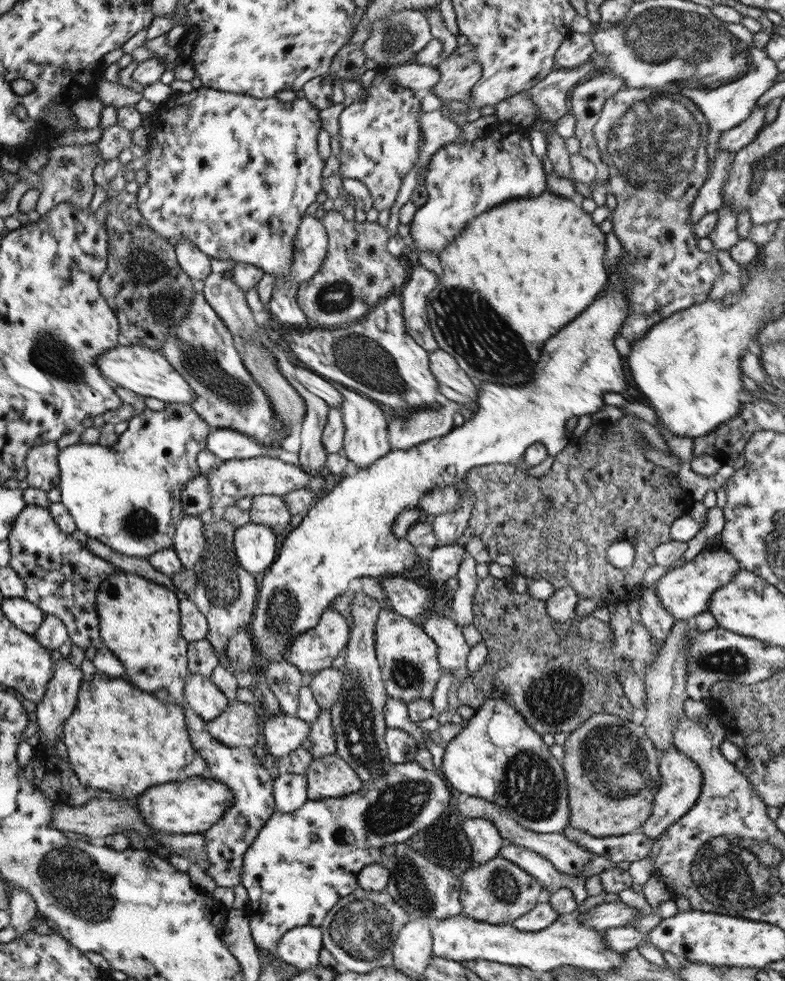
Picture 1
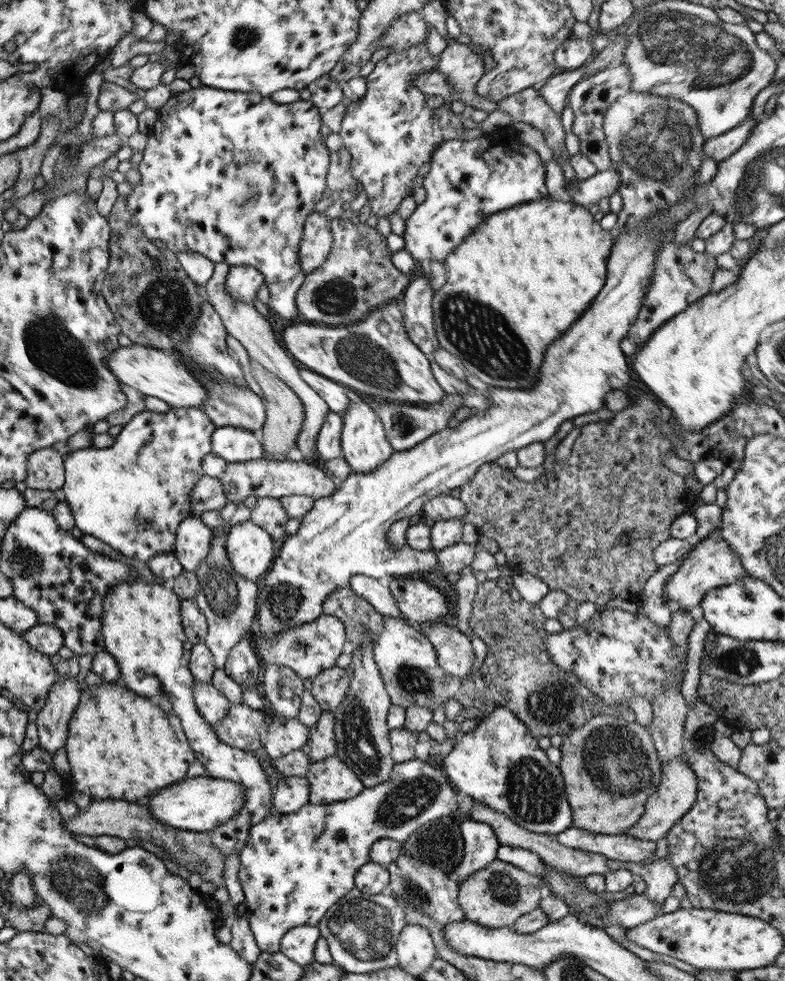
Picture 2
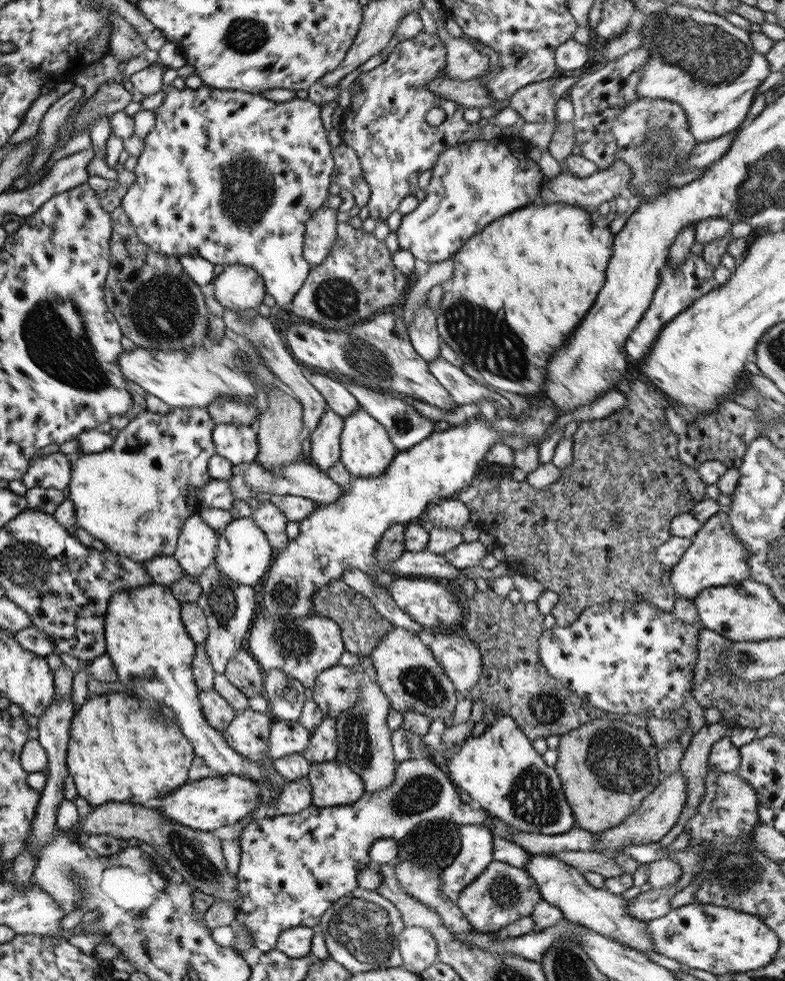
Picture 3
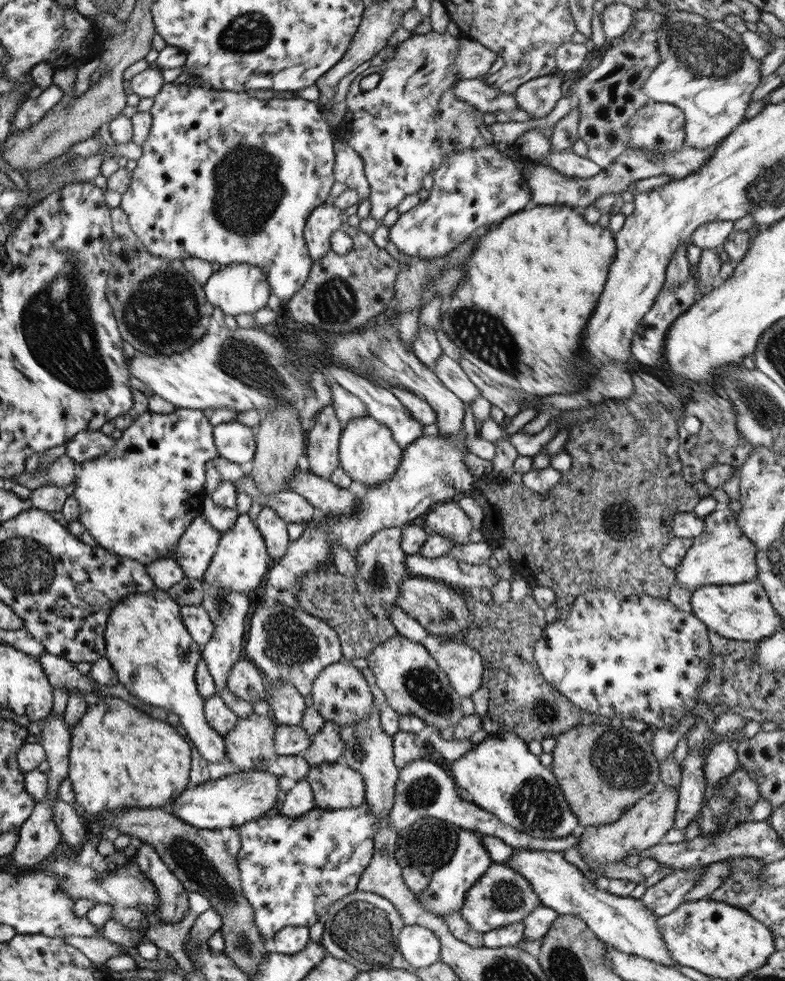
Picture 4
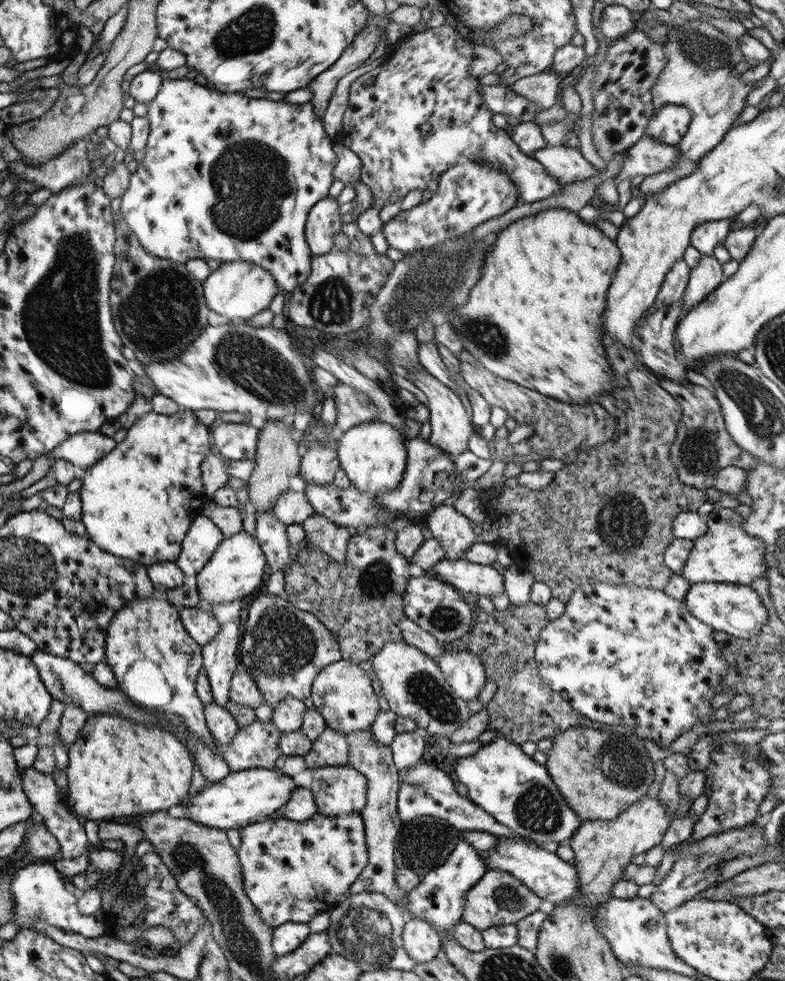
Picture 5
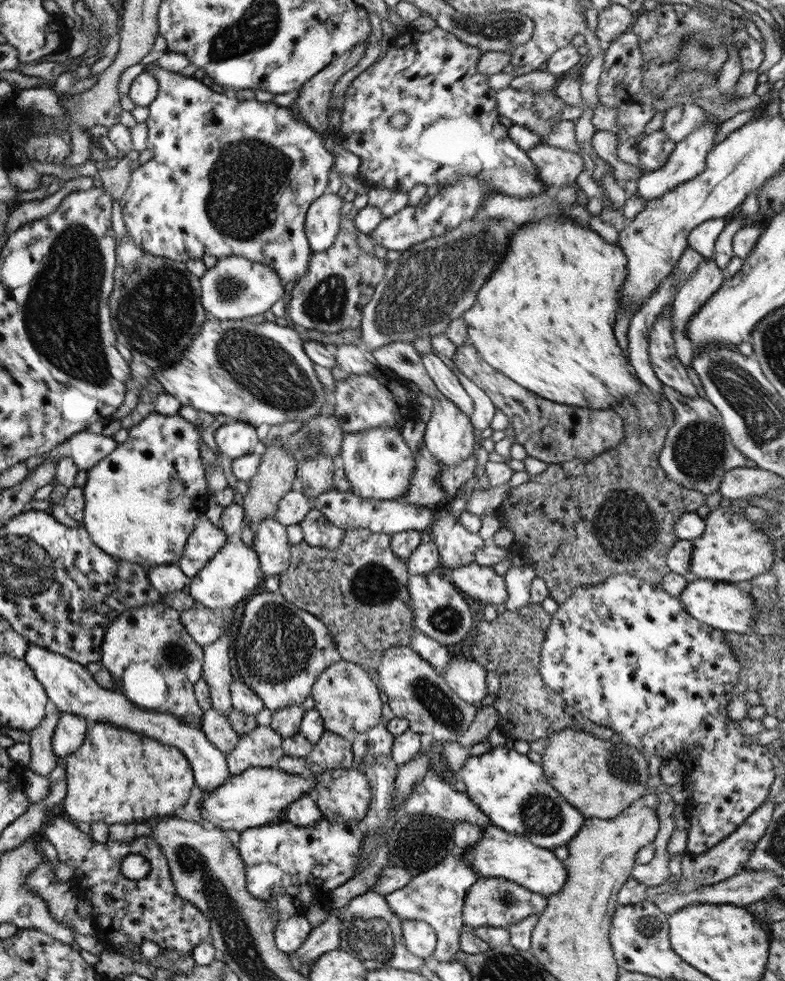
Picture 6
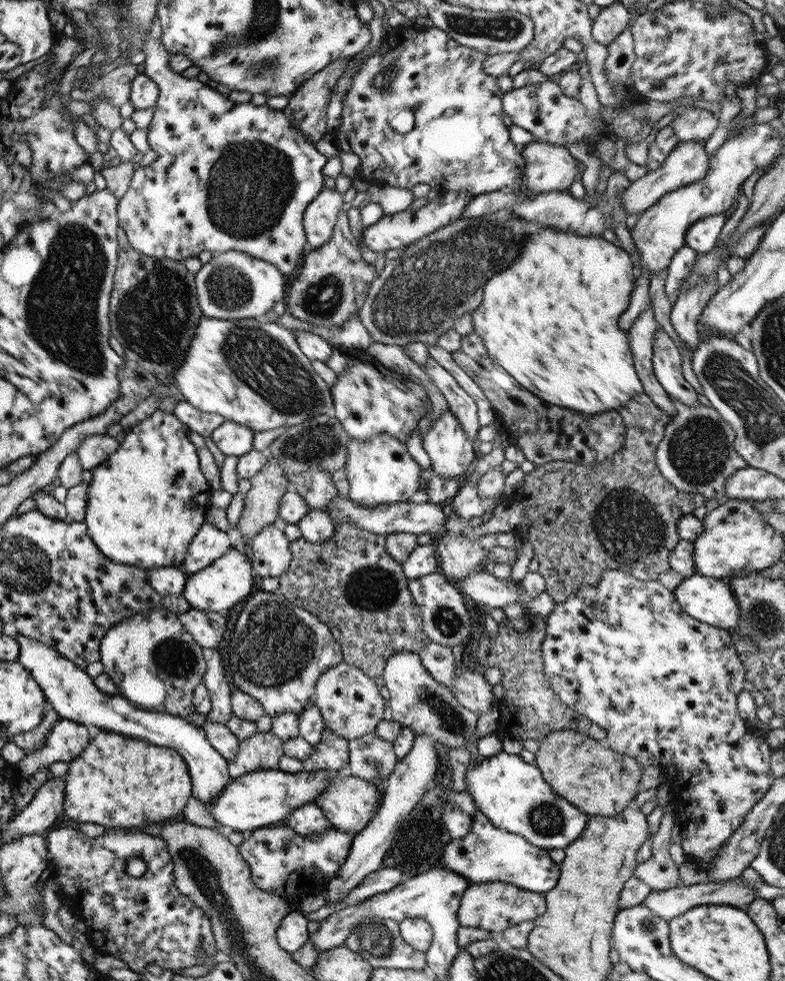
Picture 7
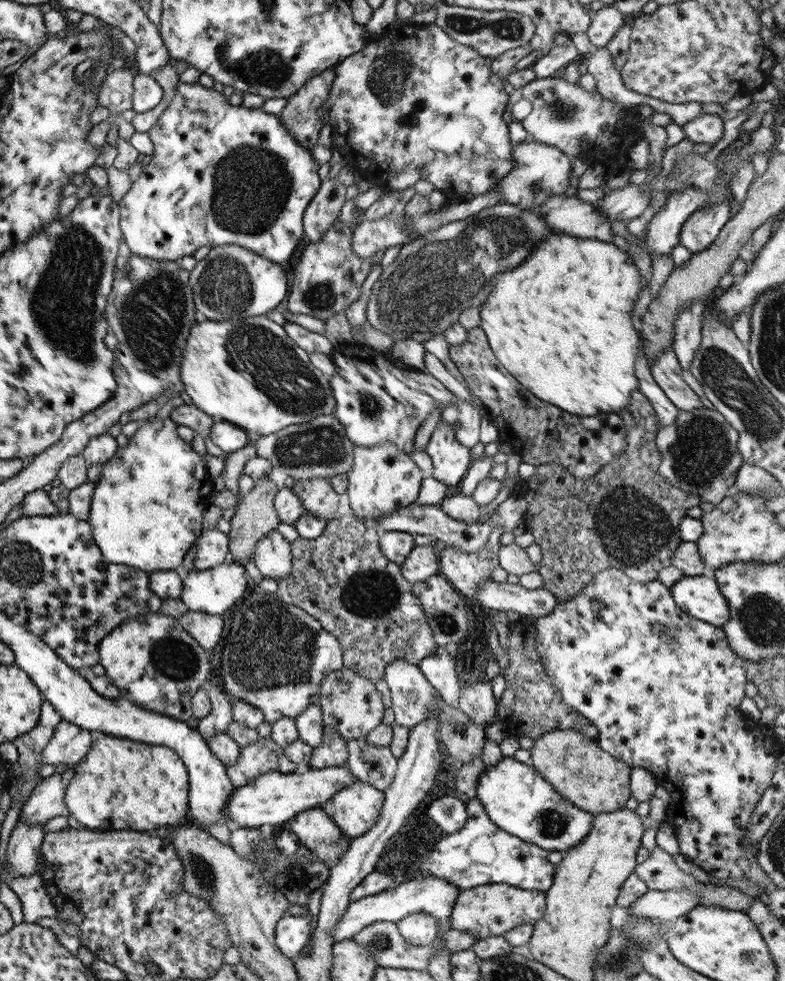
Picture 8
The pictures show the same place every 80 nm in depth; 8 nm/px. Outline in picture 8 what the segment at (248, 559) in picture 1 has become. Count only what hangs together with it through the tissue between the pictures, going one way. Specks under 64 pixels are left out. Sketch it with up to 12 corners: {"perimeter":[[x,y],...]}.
{"perimeter":[[227,553],[183,578],[178,600],[189,611],[219,615],[242,599],[243,564]]}

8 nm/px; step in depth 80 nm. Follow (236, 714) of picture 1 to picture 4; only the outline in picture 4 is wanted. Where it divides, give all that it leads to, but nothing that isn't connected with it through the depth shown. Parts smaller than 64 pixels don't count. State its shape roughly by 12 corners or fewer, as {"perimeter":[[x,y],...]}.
{"perimeter":[[267,715],[238,718],[222,737],[241,771],[272,767],[275,726]]}

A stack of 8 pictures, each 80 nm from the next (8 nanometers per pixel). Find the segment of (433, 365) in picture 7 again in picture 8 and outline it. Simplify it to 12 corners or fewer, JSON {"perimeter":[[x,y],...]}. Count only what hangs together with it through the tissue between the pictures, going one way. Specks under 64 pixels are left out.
{"perimeter":[[467,400],[440,412],[454,437],[471,449],[479,440],[480,414]]}

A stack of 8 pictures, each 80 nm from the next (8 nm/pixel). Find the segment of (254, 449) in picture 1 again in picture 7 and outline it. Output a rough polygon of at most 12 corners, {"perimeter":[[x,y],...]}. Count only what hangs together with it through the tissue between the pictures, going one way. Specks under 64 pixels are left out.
{"perimeter":[[224,420],[211,439],[224,456],[252,450],[250,428]]}

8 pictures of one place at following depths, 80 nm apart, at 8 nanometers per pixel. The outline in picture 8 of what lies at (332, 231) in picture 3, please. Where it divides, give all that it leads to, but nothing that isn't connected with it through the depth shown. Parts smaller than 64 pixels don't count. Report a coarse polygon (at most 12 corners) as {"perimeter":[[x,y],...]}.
{"perimeter":[[325,178],[302,214],[315,242],[333,224],[346,188]]}

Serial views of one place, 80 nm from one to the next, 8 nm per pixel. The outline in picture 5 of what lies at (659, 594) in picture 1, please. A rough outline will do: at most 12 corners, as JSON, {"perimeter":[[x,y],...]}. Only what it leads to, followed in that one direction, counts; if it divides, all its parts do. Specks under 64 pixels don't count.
{"perimeter":[[731,508],[707,516],[681,576],[688,585],[749,585],[765,545]]}

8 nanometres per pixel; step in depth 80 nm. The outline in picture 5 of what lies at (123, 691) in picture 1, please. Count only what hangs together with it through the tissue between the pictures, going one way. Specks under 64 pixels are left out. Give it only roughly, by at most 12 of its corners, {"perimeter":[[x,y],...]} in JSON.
{"perimeter":[[89,714],[64,802],[88,820],[166,811],[193,760],[159,727]]}

